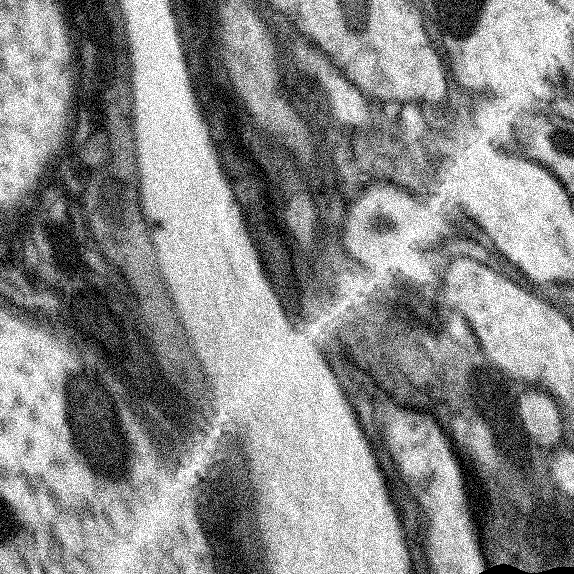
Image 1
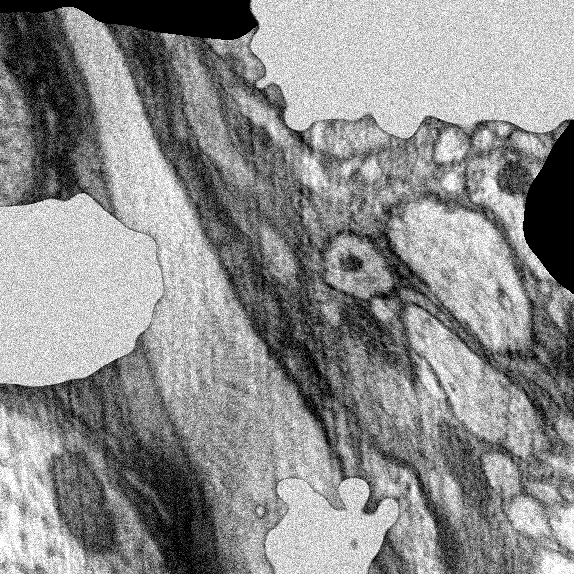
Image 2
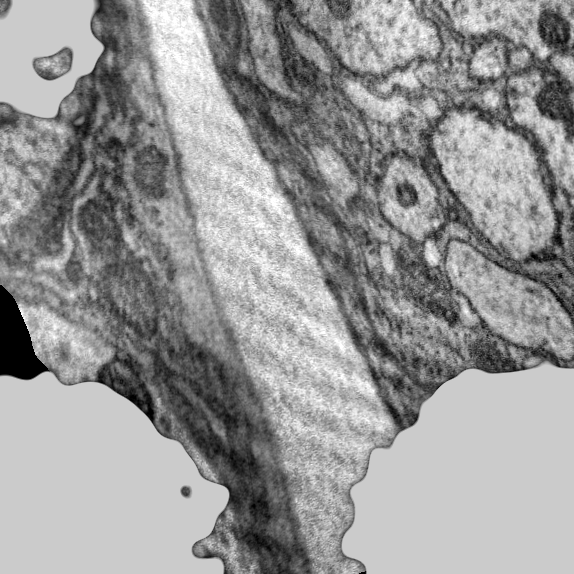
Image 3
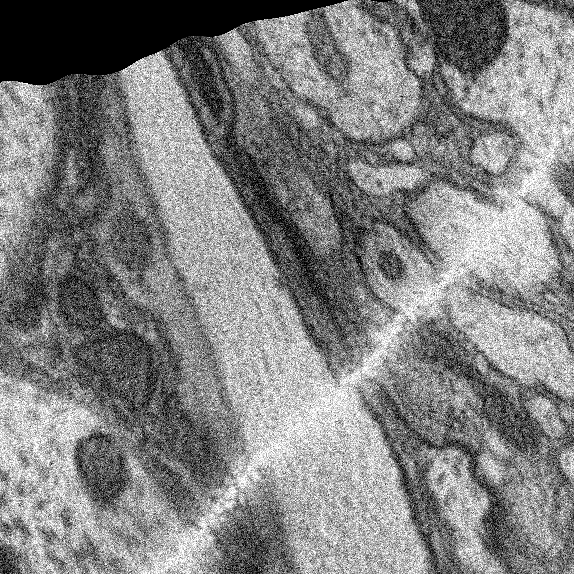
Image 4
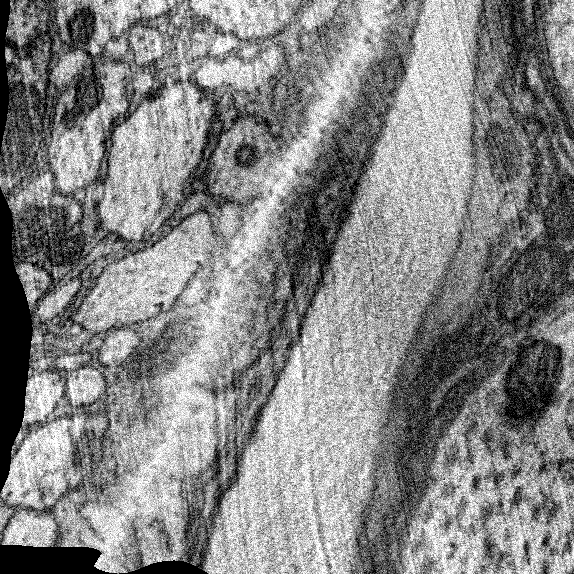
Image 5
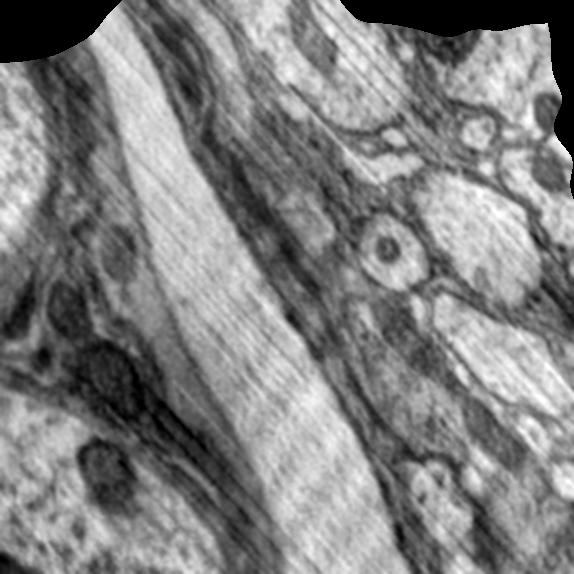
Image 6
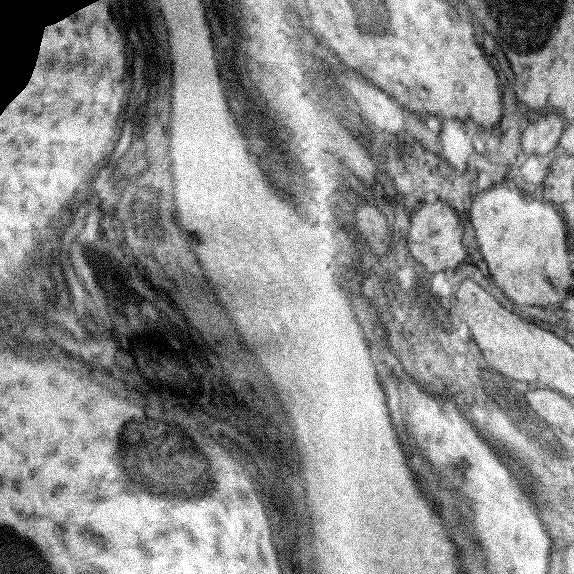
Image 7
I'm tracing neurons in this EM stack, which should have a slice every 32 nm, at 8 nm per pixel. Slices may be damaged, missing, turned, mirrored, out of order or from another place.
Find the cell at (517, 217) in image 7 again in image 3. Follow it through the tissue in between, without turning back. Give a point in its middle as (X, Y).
(500, 182)

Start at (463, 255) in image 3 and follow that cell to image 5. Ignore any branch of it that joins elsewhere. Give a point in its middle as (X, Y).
(134, 287)

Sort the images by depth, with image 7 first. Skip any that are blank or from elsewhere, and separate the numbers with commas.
7, 1, 2, 3, 5, 6, 4

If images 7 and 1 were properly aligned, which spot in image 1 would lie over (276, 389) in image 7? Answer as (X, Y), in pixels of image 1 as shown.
(211, 384)

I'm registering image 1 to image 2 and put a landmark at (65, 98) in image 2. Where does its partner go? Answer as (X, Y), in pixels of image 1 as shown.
(100, 30)

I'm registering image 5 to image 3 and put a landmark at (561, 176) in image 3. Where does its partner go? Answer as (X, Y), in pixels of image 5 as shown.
(88, 170)

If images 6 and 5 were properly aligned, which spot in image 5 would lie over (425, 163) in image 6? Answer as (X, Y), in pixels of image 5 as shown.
(199, 70)

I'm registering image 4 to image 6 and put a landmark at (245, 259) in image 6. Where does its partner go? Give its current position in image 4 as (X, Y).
(263, 255)

